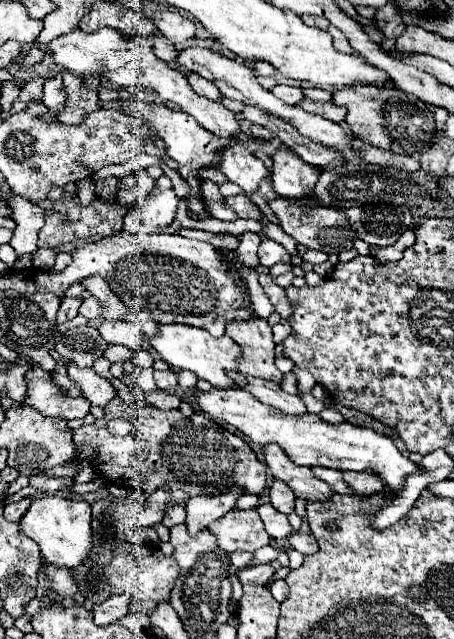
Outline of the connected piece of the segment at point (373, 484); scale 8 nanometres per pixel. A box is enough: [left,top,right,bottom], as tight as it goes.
[344,473,386,495]

